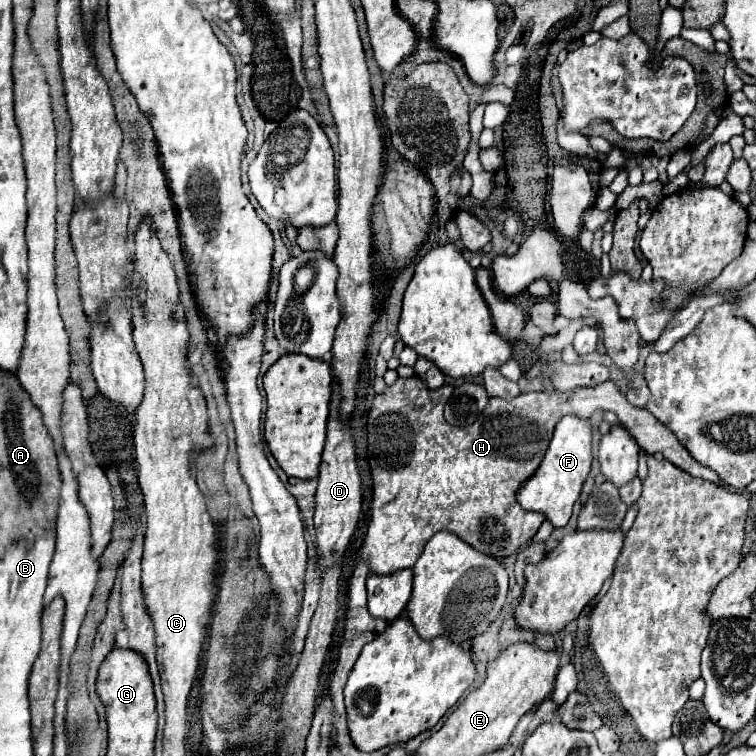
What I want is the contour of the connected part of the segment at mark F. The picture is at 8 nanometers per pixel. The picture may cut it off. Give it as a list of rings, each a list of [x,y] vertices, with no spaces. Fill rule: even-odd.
[[[566,415],[556,423],[550,447],[538,467],[538,471],[520,487],[516,499],[528,511],[542,511],[554,527],[566,527],[572,517],[572,507],[580,497],[582,485],[592,465],[592,423],[590,419],[578,419]]]

